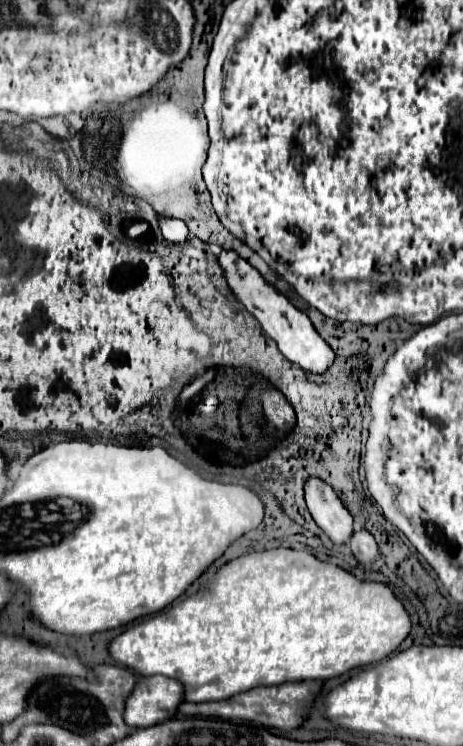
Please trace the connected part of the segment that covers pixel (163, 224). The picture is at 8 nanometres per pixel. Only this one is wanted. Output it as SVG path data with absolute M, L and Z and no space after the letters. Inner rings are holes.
M158 215L158 227L162 231L162 235L172 241L172 243L182 243L188 237L188 227L182 219L174 219L174 217L164 217Z

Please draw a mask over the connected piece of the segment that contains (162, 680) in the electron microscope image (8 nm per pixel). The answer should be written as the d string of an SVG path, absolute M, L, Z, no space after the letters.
M162 675L142 679L126 701L124 719L132 727L150 727L178 715L182 685Z

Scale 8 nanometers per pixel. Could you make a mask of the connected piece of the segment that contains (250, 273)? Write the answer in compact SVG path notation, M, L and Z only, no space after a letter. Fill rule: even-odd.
M220 249L216 253L216 259L220 261L220 267L226 271L226 279L228 279L232 295L258 319L262 329L276 341L280 353L288 361L298 363L300 367L314 371L314 373L322 373L324 369L328 369L332 365L334 351L318 335L318 331L314 329L314 325L306 313L302 313L298 307L294 307L286 299L286 295L282 295L276 287L270 287L270 283L266 283L262 279L262 275L254 267L250 267L250 263L246 263L240 255L236 255L236 251ZM240 273L242 273L242 279L240 279Z

